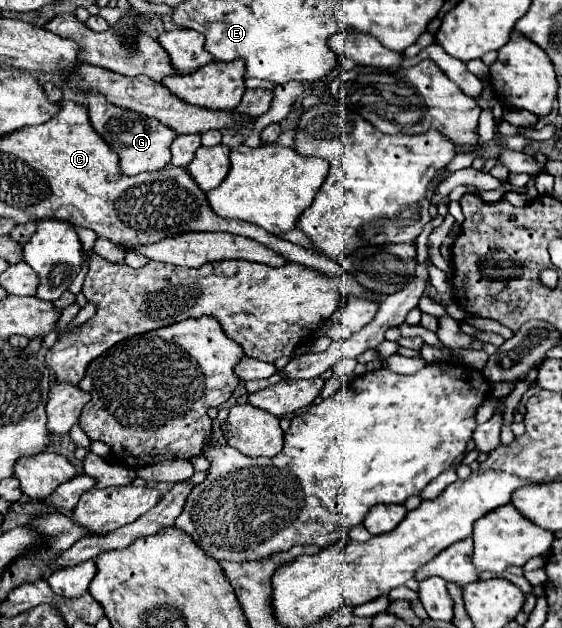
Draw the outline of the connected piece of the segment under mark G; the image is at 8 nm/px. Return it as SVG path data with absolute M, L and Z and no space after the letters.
M89 94L87 100L89 100L91 126L109 144L109 148L119 156L119 168L121 172L125 172L125 176L137 176L141 172L161 170L163 166L169 164L169 146L177 138L175 130L165 128L155 118L147 118L137 112L111 106L99 94Z

